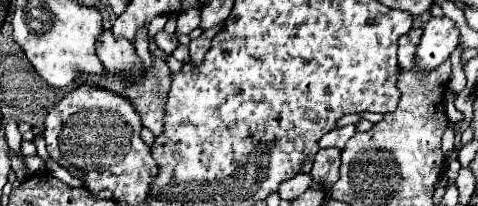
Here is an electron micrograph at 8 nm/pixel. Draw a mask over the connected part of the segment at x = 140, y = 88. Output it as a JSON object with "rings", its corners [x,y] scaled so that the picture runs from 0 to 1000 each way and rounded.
{"rings":[[[322,282],[318,340],[301,359],[293,398],[268,398],[251,369],[238,379],[238,359],[222,340],[205,369],[188,369],[184,398],[272,476],[297,573],[297,612],[314,621],[322,650],[343,641],[343,495],[351,485],[351,417],[360,408],[356,330],[343,291]]]}

